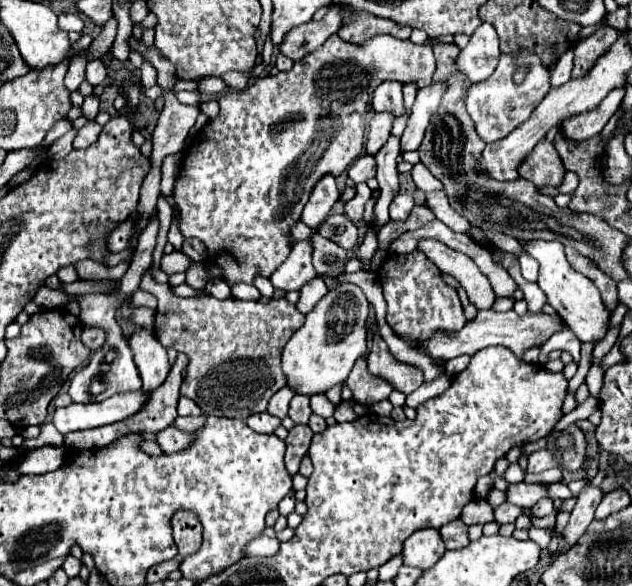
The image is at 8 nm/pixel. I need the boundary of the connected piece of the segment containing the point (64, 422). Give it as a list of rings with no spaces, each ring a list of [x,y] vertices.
[[[137,390],[135,394],[115,394],[103,402],[69,404],[55,410],[53,426],[61,434],[105,426],[109,422],[119,422],[121,418],[135,414],[135,410],[139,410],[145,400],[147,394],[143,394],[143,390]]]

